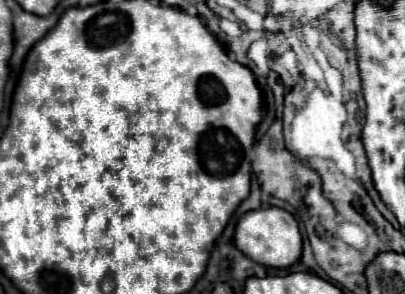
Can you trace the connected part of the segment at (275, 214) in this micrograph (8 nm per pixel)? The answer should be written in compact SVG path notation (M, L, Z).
M264 206L258 210L246 212L236 224L234 244L250 260L270 268L288 268L294 262L298 262L302 254L302 236L300 236L296 218L290 212L274 206Z

